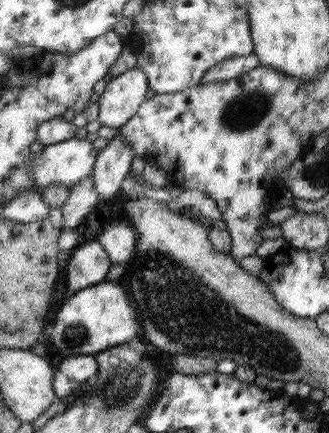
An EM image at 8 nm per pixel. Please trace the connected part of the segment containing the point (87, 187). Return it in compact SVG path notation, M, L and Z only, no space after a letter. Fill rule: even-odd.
M92 175L71 188L71 196L62 207L64 228L77 229L100 202L99 192L93 182Z

